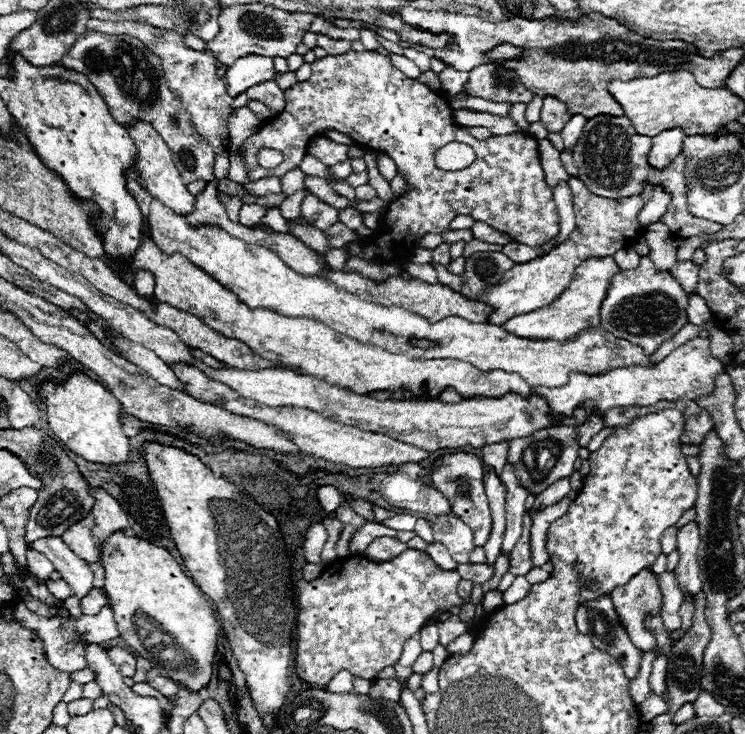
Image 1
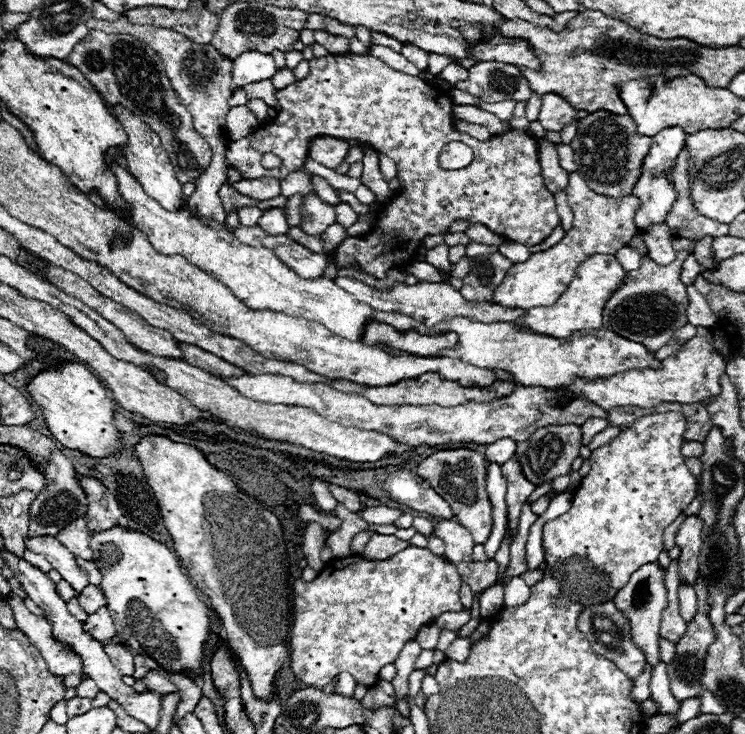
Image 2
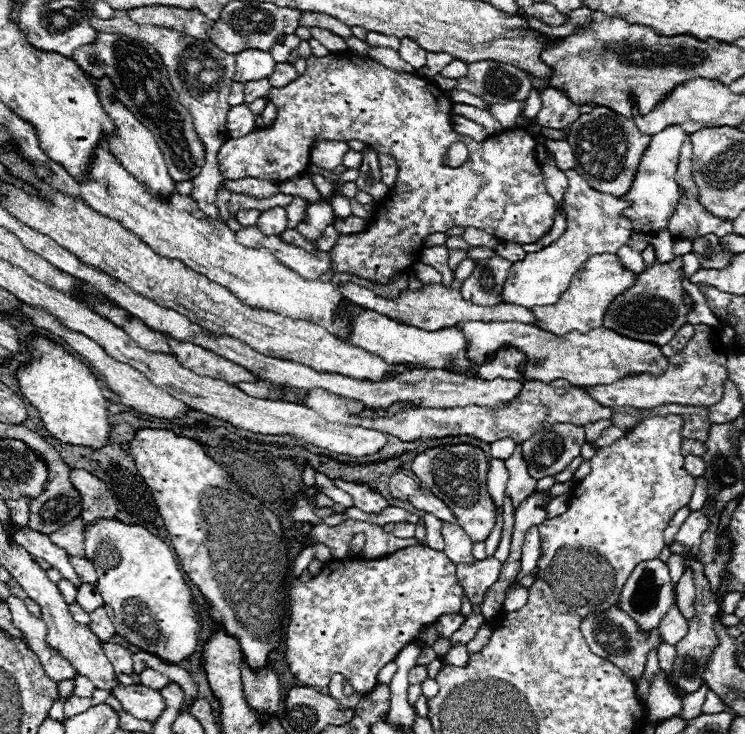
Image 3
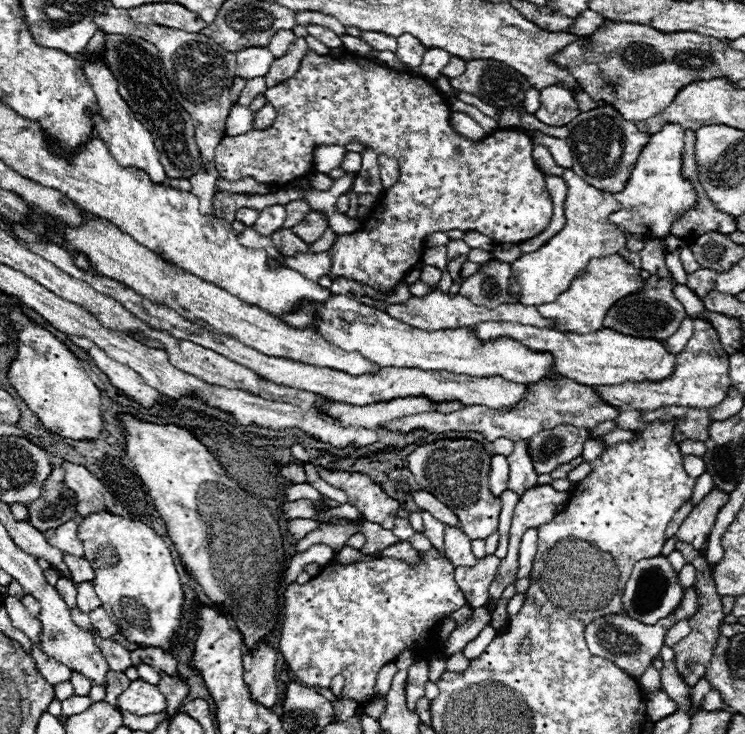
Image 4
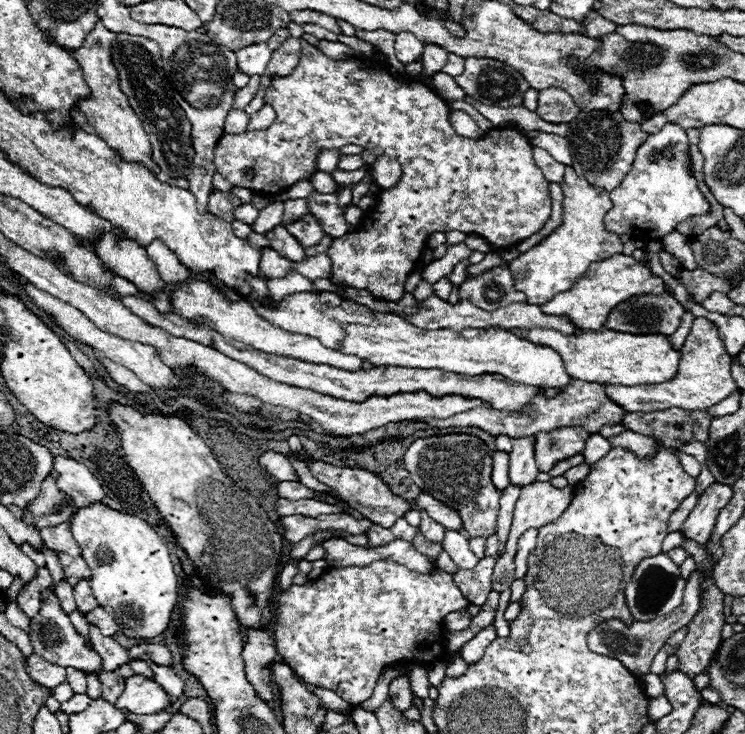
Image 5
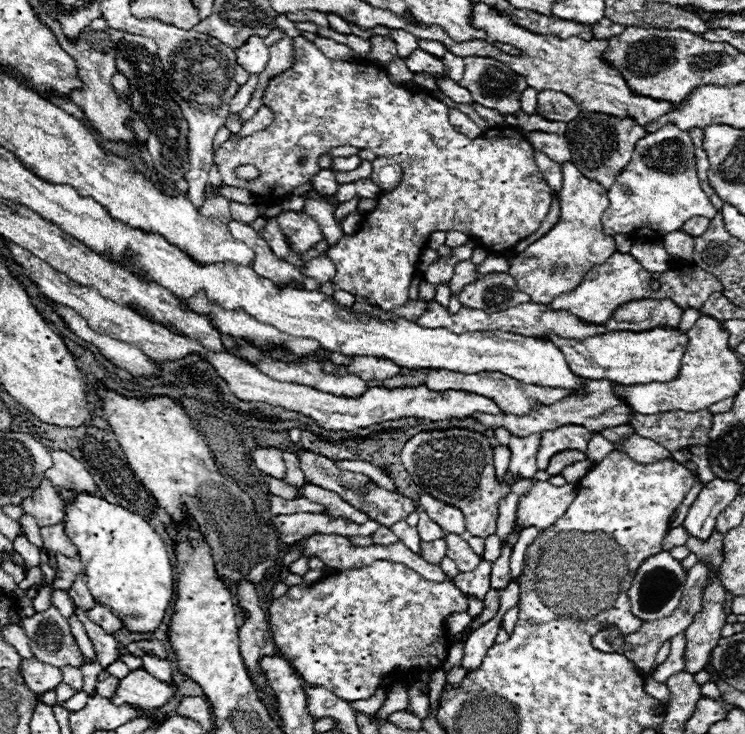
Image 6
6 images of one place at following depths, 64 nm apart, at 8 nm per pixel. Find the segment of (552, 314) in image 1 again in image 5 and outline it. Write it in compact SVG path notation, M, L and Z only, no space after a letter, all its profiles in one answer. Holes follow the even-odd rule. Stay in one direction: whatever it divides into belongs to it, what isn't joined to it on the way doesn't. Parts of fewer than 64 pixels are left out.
M614 254L612 258L606 258L604 262L592 262L592 266L588 268L588 274L584 274L584 278L580 278L580 282L576 282L576 286L572 286L572 290L558 294L556 298L552 298L552 302L544 304L542 310L548 314L566 314L568 318L572 318L574 326L578 326L582 330L600 330L604 326L610 310L614 306L618 306L620 302L624 302L632 296L664 294L664 292L670 294L670 288L664 286L662 278L654 276L648 268L644 268L632 256Z

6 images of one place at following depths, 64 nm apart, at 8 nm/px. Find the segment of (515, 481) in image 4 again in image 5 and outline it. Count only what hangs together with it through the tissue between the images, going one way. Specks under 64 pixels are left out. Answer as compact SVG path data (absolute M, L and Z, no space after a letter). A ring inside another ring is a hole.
M536 436L512 440L512 450L510 450L510 482L512 484L526 486L536 482L538 470L534 460L534 444L536 444Z

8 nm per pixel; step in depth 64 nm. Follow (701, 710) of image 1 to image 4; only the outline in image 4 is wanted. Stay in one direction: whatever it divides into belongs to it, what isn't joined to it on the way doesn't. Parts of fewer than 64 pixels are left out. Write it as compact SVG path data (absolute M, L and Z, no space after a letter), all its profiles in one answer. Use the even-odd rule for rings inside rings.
M710 690L706 696L704 696L704 702L702 702L702 708L704 710L728 710L728 706L722 702L720 694L716 690Z

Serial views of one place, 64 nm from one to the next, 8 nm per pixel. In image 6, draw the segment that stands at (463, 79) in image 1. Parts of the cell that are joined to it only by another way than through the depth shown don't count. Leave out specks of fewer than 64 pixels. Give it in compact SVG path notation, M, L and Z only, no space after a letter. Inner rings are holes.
M446 52L444 54L444 66L446 66L446 72L448 76L454 80L454 82L460 82L462 76L464 76L464 62L460 56L454 56L452 52Z

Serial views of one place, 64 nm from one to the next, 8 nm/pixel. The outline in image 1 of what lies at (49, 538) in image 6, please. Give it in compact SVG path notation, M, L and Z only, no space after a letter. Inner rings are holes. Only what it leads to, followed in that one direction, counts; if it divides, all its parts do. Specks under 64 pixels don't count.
M88 516L80 522L76 522L74 526L70 526L60 538L64 540L64 544L82 560L86 562L98 562L100 560L100 554L98 554L98 546L96 546L96 540L90 532L94 524L94 518Z

